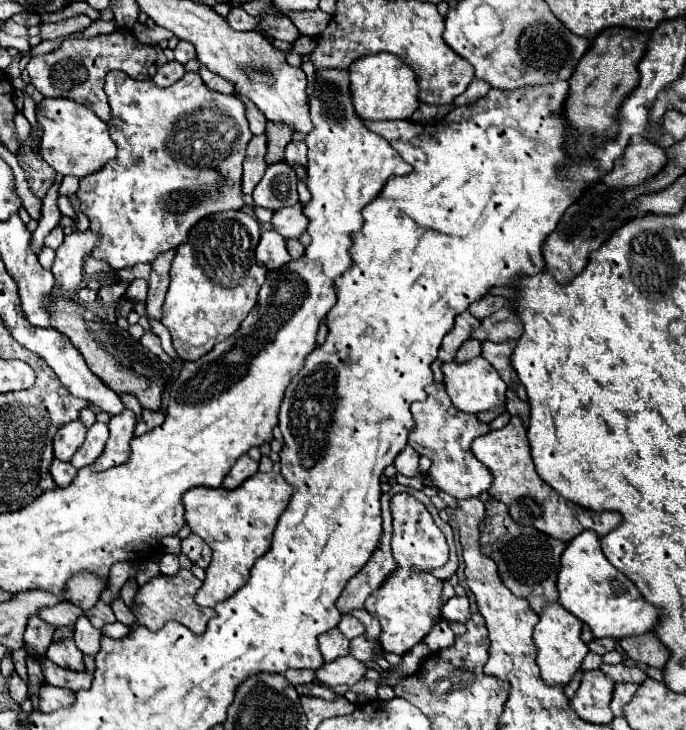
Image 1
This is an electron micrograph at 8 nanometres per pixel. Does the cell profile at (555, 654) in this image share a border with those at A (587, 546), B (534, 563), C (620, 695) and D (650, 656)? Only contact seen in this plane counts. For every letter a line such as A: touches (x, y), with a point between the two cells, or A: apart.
A: touches (570, 612)
B: touches (547, 605)
C: apart
D: apart

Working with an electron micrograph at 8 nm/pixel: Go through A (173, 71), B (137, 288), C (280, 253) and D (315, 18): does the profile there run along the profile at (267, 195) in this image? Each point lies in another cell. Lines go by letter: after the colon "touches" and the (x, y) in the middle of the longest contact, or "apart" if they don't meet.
A: apart
B: apart
C: apart
D: apart

